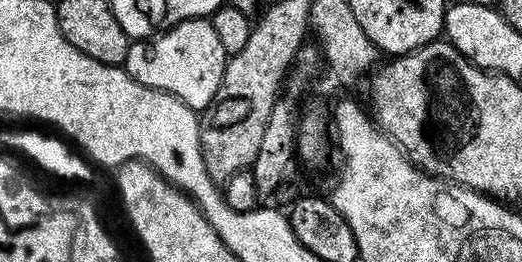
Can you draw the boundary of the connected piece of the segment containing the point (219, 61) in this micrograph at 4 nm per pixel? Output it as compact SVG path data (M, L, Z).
M190 18L154 35L131 41L124 69L132 80L184 100L195 112L207 110L214 103L216 88L224 76L228 55L216 37L216 28L205 18Z

